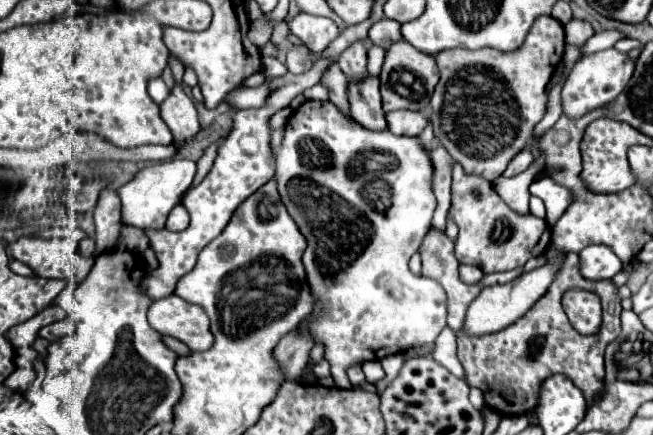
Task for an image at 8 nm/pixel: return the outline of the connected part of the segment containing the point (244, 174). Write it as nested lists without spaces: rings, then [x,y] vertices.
[[[322,58],[322,60],[314,62],[312,68],[304,74],[288,72],[288,74],[276,78],[272,82],[274,92],[270,94],[268,106],[258,108],[258,110],[238,110],[238,114],[234,118],[234,128],[226,136],[226,140],[220,144],[218,156],[216,156],[210,172],[198,186],[190,188],[190,192],[186,192],[186,196],[182,198],[182,204],[190,212],[190,226],[181,232],[171,232],[166,228],[145,230],[150,238],[150,246],[154,248],[156,258],[160,262],[160,266],[154,272],[150,272],[144,282],[144,288],[146,288],[146,292],[150,292],[150,296],[154,296],[154,298],[170,296],[176,288],[176,280],[194,268],[196,258],[202,252],[202,248],[208,242],[212,242],[226,228],[226,224],[230,222],[230,218],[232,218],[234,210],[240,206],[240,202],[244,202],[248,196],[252,196],[268,180],[272,180],[274,170],[276,170],[276,158],[270,148],[268,118],[274,112],[290,106],[292,98],[302,94],[306,88],[312,88],[314,84],[318,84],[322,80],[322,72],[326,72],[326,68],[330,68],[332,62],[336,62],[336,58]]]

